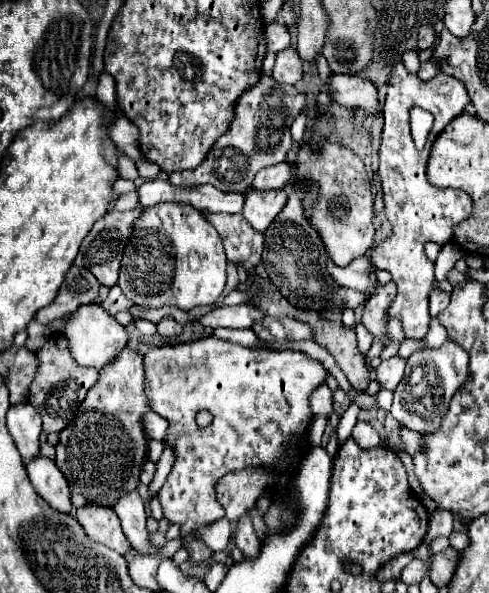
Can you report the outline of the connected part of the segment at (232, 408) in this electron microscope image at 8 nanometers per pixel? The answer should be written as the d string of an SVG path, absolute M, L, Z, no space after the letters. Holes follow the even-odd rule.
M202 337L188 343L178 343L178 345L150 347L144 355L144 371L146 371L144 391L148 397L148 405L152 411L166 417L166 421L170 423L168 437L164 437L164 445L172 447L174 457L176 457L172 471L158 493L158 499L162 505L164 519L180 525L182 547L190 553L188 561L200 565L212 557L212 549L208 549L200 539L196 539L196 533L200 527L212 525L214 521L226 515L224 507L216 501L216 491L214 491L216 483L226 473L234 473L242 469L256 469L256 467L274 471L276 481L270 485L270 491L272 491L270 509L264 515L264 523L268 527L268 533L280 533L292 527L292 521L296 521L300 509L298 509L298 501L288 497L288 491L290 491L290 481L300 467L300 461L310 449L310 445L306 445L308 441L304 441L306 435L302 435L302 433L308 433L308 427L312 421L308 397L316 389L316 385L322 385L326 381L328 371L318 361L314 361L312 357L300 351L250 349L238 343L222 341L218 337ZM202 409L210 411L214 417L210 427L206 429L200 429L196 425L196 413Z

